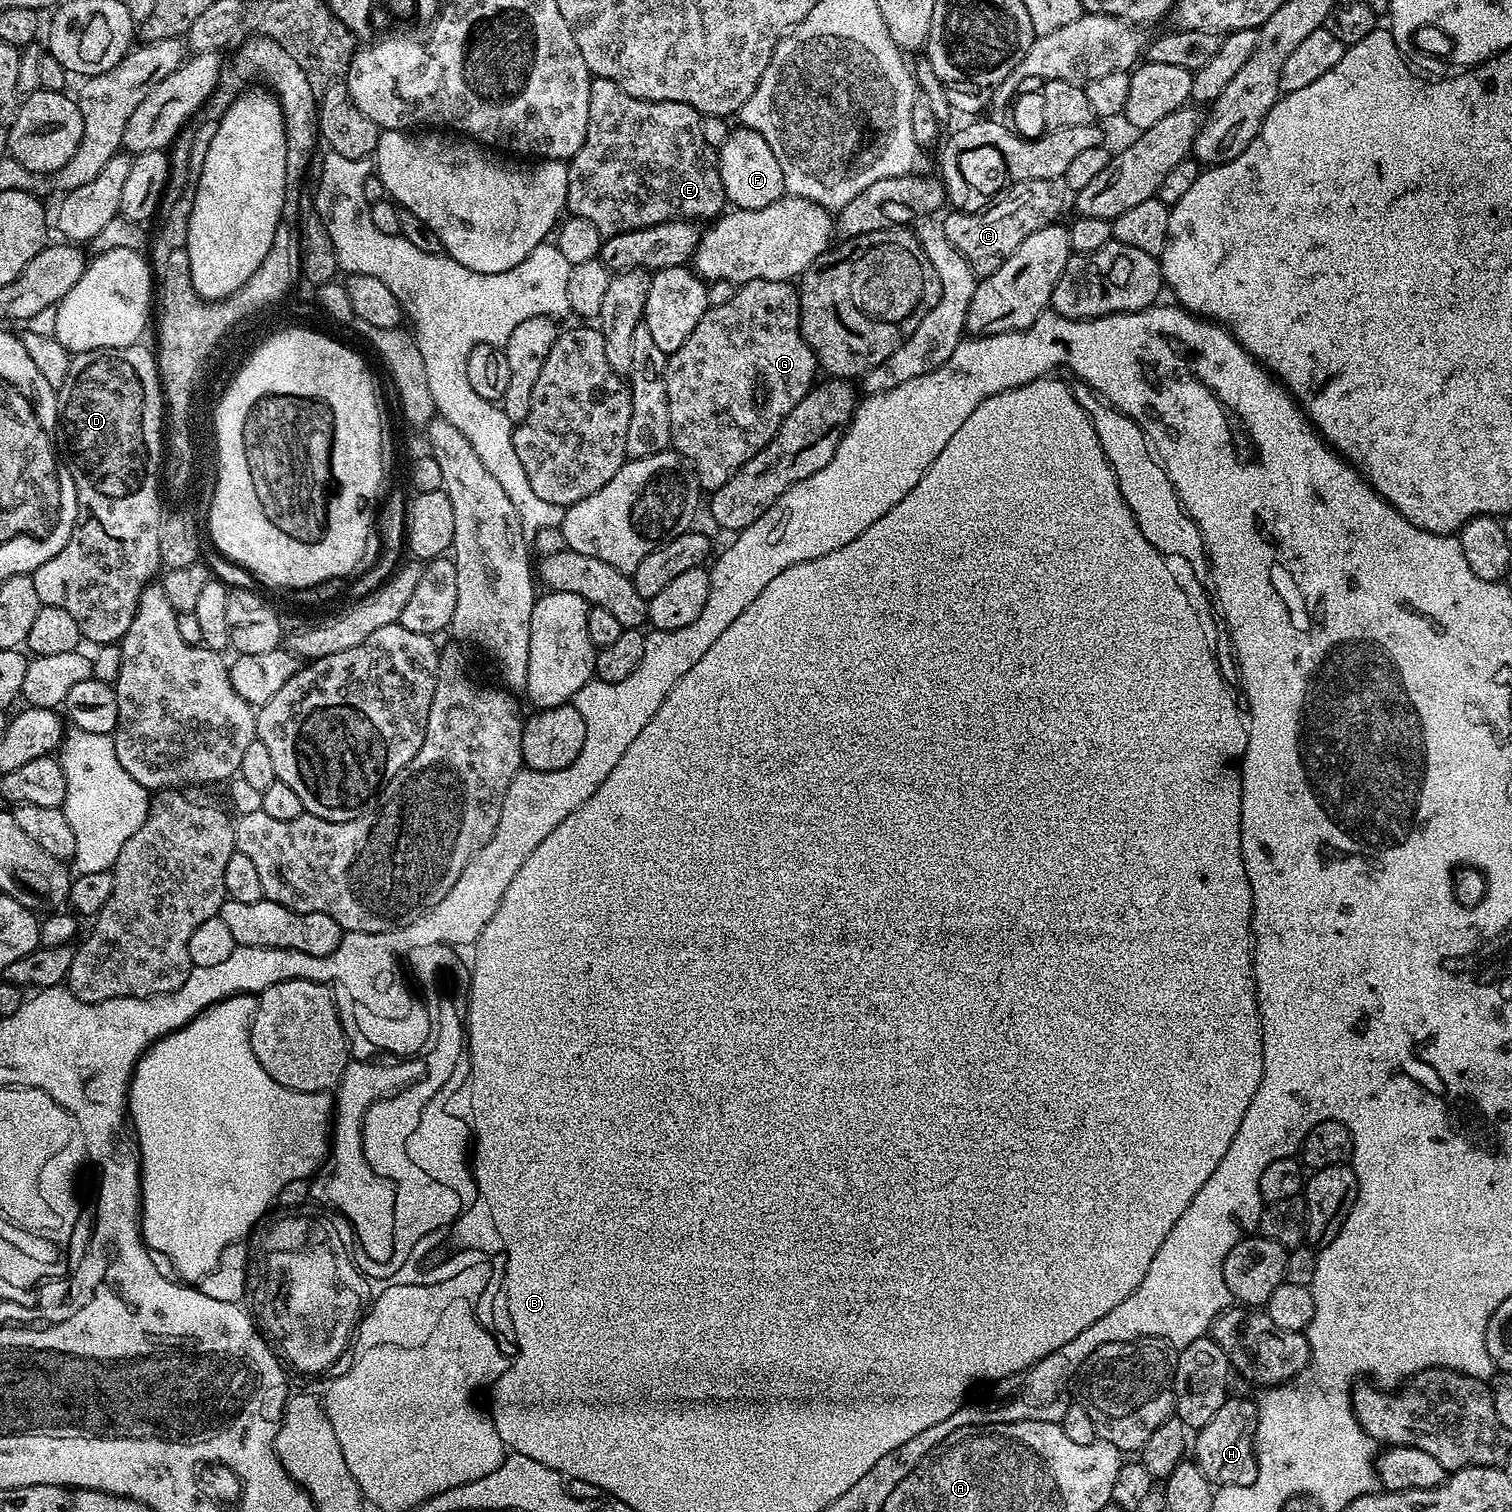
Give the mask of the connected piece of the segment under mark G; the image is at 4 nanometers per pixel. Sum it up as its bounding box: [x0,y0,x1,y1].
[666,280,818,489]

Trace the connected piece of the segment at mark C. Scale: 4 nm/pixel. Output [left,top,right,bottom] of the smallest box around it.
[942,178,1070,278]

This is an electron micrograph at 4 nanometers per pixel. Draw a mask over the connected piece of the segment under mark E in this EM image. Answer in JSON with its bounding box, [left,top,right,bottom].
[567,77,726,238]

